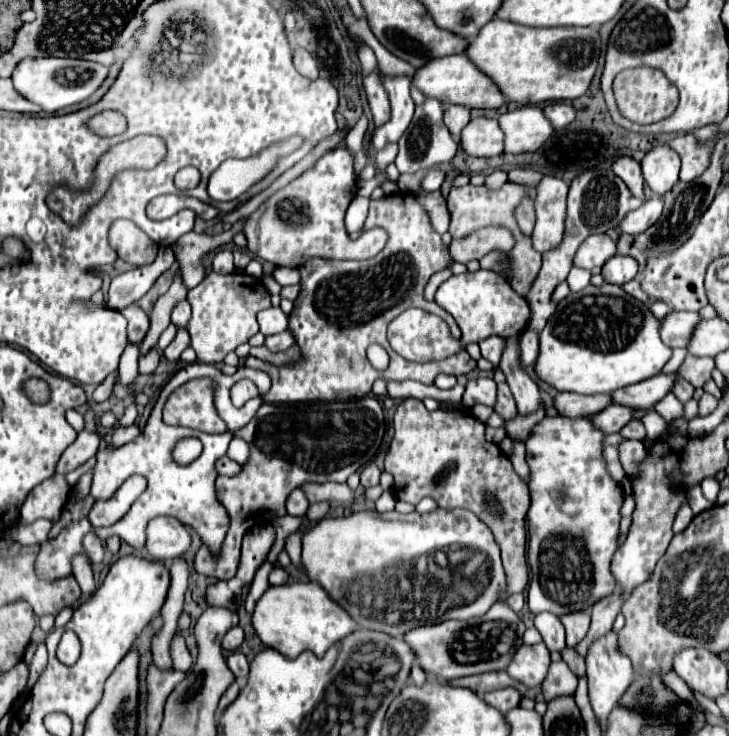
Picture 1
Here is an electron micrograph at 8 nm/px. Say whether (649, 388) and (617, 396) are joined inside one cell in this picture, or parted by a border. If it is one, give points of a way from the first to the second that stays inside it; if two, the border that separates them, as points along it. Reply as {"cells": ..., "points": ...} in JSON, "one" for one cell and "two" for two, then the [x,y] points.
{"cells":"one","points":[[635,402]]}

